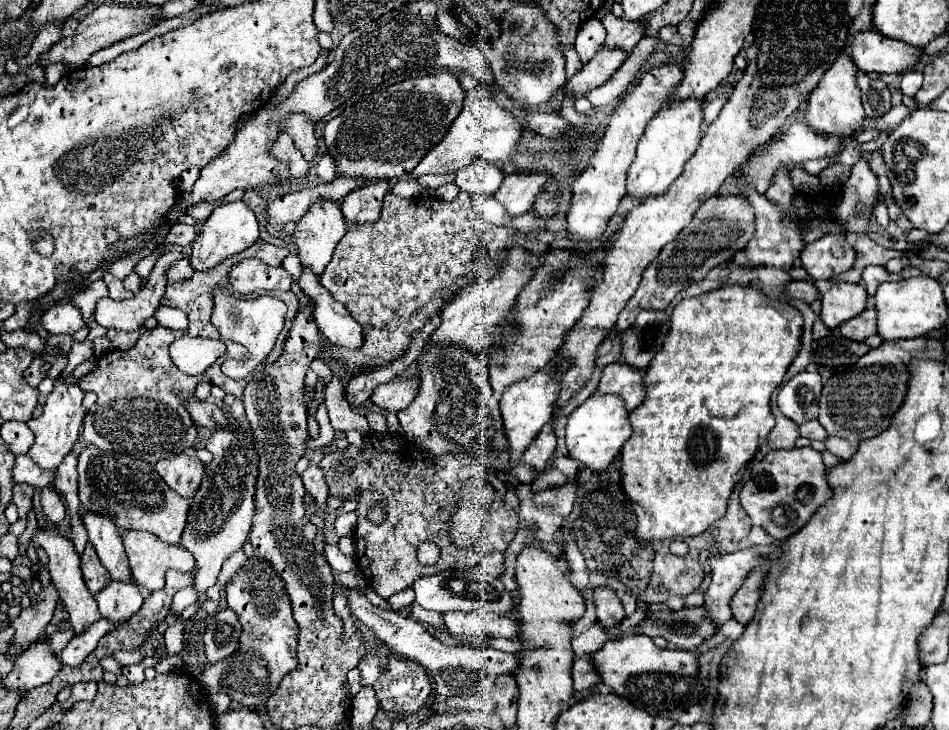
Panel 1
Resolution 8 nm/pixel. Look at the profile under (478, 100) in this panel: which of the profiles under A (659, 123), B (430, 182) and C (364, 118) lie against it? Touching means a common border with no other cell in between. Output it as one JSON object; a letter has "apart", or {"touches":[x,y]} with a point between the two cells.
{"A":"apart","B":{"touches":[435,174]},"C":{"touches":[441,138]}}

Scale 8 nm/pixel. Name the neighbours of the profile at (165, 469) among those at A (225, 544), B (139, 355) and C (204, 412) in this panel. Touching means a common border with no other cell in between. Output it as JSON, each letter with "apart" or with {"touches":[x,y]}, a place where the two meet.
{"A":{"touches":[199,483]},"B":{"touches":[168,457]},"C":"apart"}

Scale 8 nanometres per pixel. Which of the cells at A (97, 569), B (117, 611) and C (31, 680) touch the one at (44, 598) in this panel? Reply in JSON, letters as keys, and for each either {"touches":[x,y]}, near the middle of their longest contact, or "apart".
{"A":"apart","B":"apart","C":{"touches":[26,649]}}

